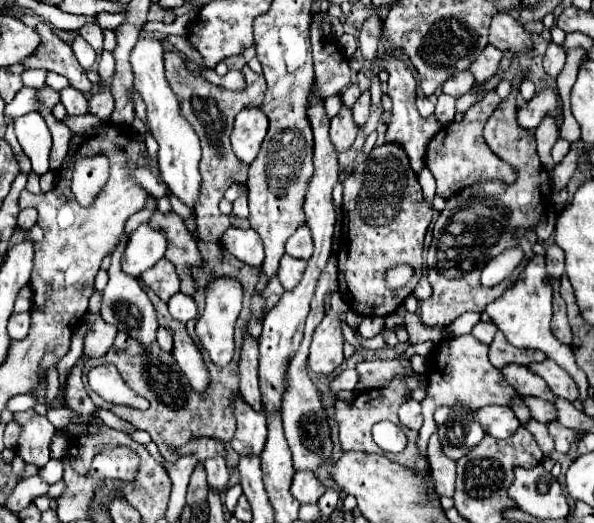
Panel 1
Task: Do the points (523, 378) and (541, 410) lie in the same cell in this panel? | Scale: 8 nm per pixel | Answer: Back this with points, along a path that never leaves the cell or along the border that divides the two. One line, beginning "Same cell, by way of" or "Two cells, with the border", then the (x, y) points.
Two cells, with the border (523, 399), (528, 397), (535, 397), (555, 404)

